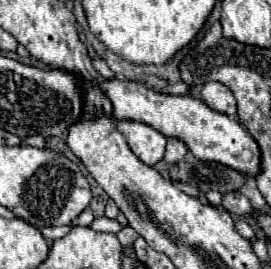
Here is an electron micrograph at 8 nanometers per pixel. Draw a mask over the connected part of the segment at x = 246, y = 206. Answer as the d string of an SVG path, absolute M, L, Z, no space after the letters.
M233 191L233 193L225 193L225 197L223 197L223 207L231 213L231 215L253 215L253 211L255 211L255 207L251 205L251 201L245 197L245 195L241 195L241 193L237 193L237 191Z

